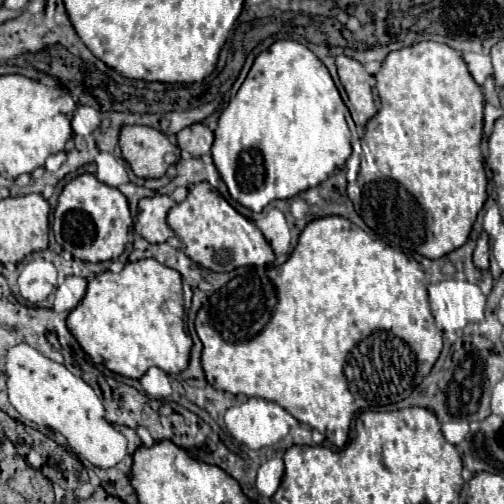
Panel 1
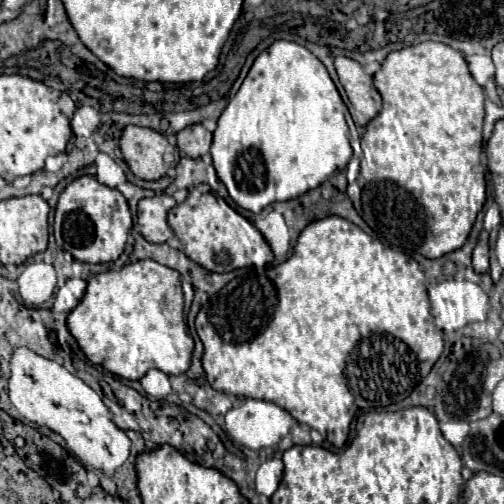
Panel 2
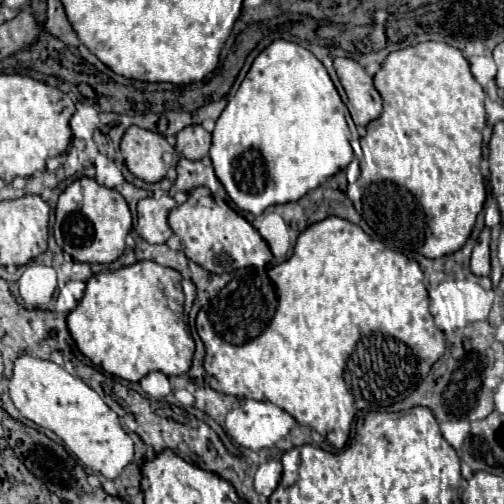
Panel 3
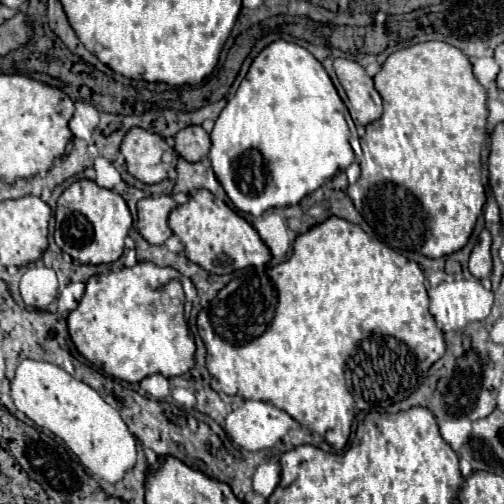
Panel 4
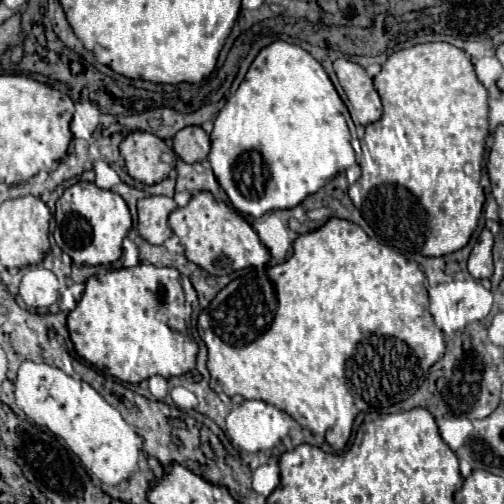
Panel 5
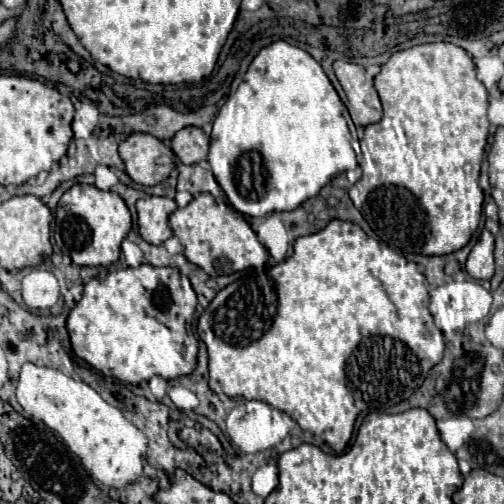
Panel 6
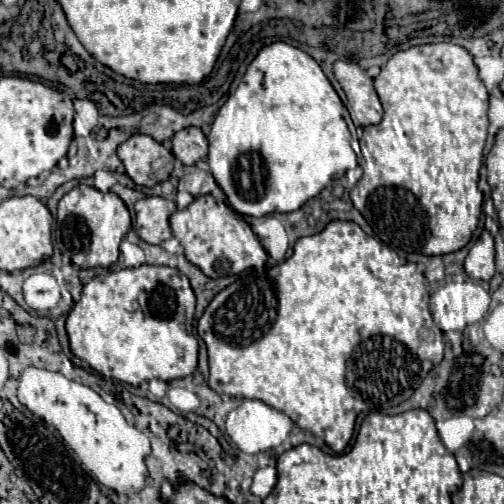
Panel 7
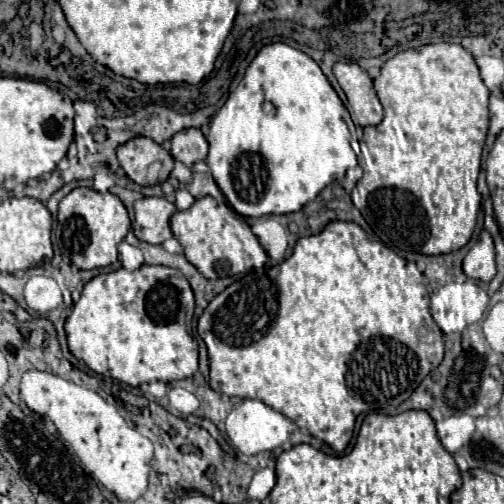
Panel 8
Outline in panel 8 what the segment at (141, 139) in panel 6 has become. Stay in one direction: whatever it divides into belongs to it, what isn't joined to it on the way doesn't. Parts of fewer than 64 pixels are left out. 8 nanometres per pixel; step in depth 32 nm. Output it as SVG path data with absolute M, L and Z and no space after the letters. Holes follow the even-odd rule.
M138 136L118 148L118 162L126 176L140 186L154 186L164 182L172 168L174 158L154 140Z

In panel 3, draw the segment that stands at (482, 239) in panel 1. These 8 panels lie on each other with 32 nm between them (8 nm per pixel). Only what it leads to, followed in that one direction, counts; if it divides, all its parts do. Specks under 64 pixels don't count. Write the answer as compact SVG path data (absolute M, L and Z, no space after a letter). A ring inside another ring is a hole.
M488 228L480 232L478 244L472 250L470 270L474 276L490 276L490 230Z

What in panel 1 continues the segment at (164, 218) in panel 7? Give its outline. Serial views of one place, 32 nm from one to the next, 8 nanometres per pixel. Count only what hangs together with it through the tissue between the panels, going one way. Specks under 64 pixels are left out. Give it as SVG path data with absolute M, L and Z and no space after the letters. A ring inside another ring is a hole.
M156 194L154 198L142 198L138 202L138 216L136 216L136 232L144 236L150 244L166 242L174 232L166 224L166 214L176 202L170 196Z

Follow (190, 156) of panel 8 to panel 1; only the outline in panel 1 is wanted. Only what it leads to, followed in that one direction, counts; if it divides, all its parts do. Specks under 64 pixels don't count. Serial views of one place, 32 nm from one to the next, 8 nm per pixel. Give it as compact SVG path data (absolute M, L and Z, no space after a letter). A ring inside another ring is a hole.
M192 124L178 132L178 148L190 156L204 156L212 148L214 134L204 124Z

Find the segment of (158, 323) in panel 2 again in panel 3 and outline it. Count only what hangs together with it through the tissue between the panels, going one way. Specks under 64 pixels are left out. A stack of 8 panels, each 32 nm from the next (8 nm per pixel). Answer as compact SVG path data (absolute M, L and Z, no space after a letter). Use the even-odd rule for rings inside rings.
M152 260L92 276L86 282L84 298L78 302L76 310L68 314L68 330L78 350L94 366L100 366L108 374L114 374L128 382L138 382L148 372L164 372L166 376L180 376L188 372L194 356L194 338L188 334L188 326L184 322L184 292L180 280L180 272L160 266Z

